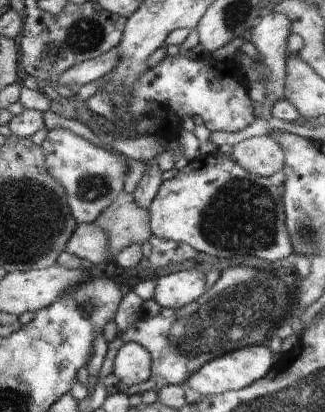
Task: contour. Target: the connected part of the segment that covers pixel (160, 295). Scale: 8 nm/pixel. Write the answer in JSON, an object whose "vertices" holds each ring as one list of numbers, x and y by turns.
{"vertices":[[207,264,193,269,161,276,156,283,154,298,161,307,176,308,190,305,206,292]]}

